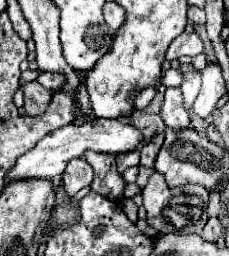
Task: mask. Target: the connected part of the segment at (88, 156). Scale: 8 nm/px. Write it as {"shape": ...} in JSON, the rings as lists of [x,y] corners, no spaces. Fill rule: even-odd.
{"shape":[[[86,152],[84,160],[94,170],[91,190],[106,196],[106,198],[112,198],[112,200],[122,200],[126,182],[116,168],[116,155]]]}

